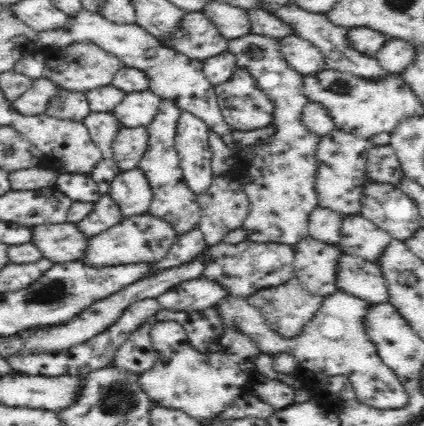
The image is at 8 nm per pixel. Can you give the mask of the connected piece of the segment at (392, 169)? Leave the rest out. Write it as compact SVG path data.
M374 145L369 150L366 171L370 180L376 181L381 185L398 186L404 178L404 172L399 159L390 145Z

